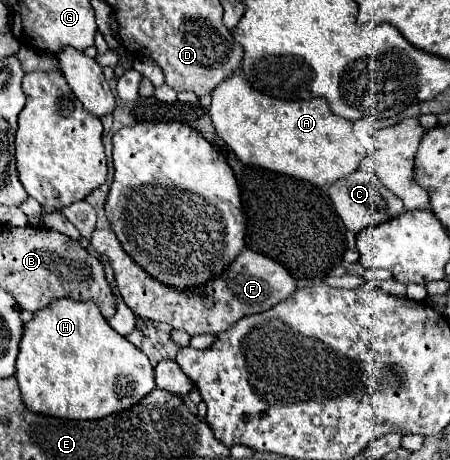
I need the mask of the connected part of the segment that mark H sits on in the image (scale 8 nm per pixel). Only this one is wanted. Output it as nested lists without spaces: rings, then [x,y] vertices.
[[[68,298],[38,310],[24,326],[24,338],[20,340],[20,354],[16,360],[16,382],[22,402],[30,412],[66,420],[100,420],[124,412],[156,388],[148,356],[110,328],[96,304],[72,302]]]

